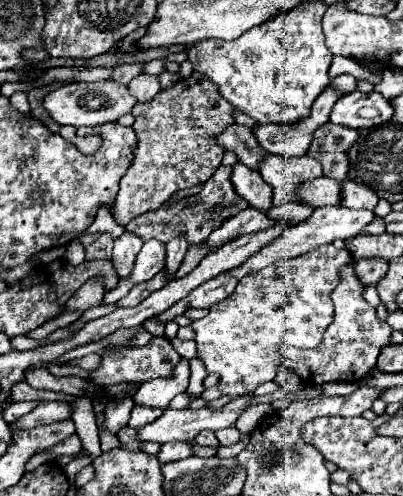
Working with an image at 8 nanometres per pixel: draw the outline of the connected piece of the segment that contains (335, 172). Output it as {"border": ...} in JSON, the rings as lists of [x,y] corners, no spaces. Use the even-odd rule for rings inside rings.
{"border":[[[324,123],[314,131],[314,141],[308,155],[322,163],[324,175],[344,181],[348,177],[348,147],[356,143],[358,131],[350,127],[340,127],[336,123]]]}

